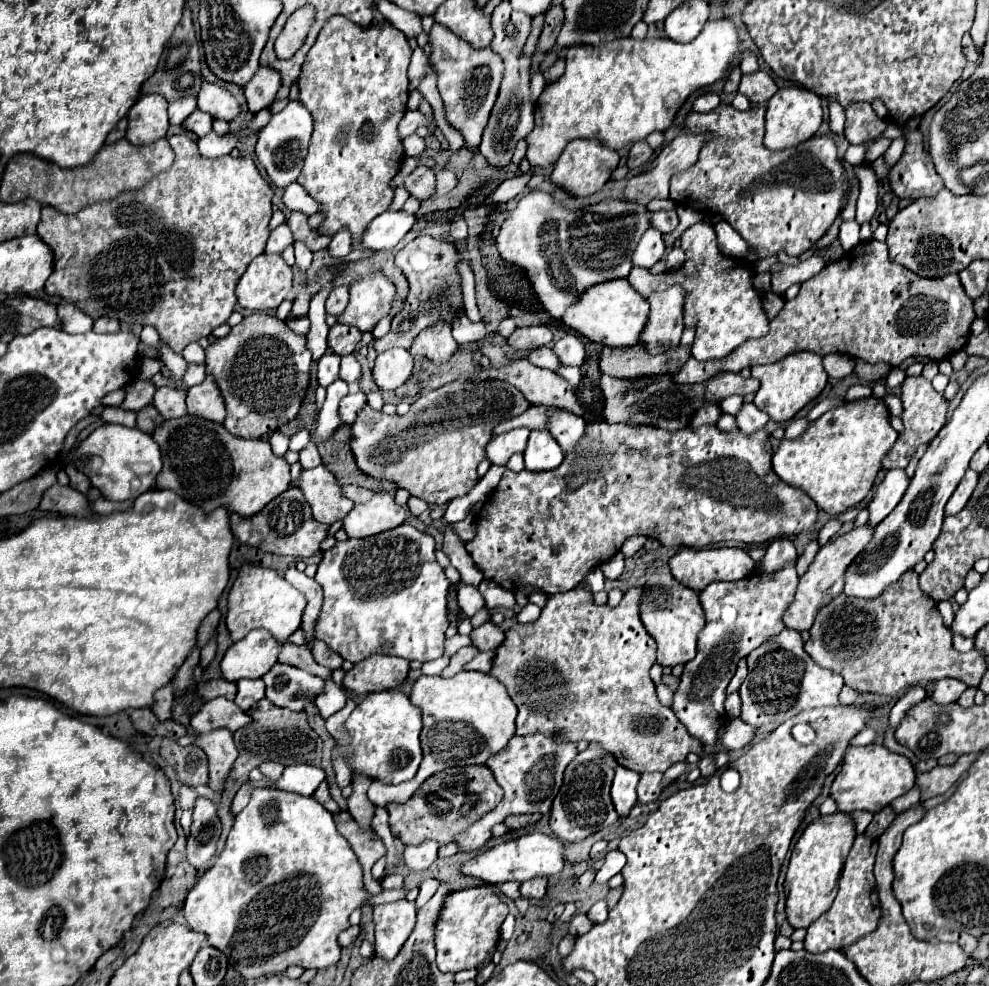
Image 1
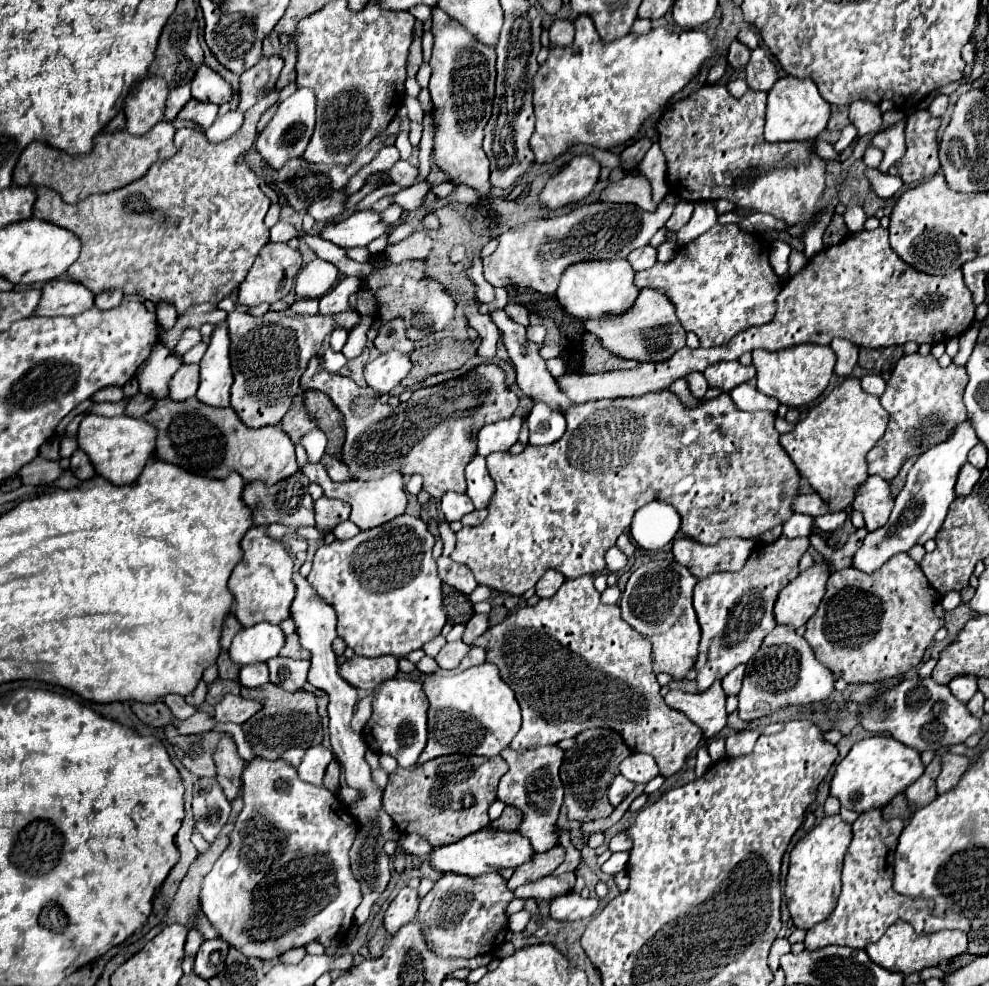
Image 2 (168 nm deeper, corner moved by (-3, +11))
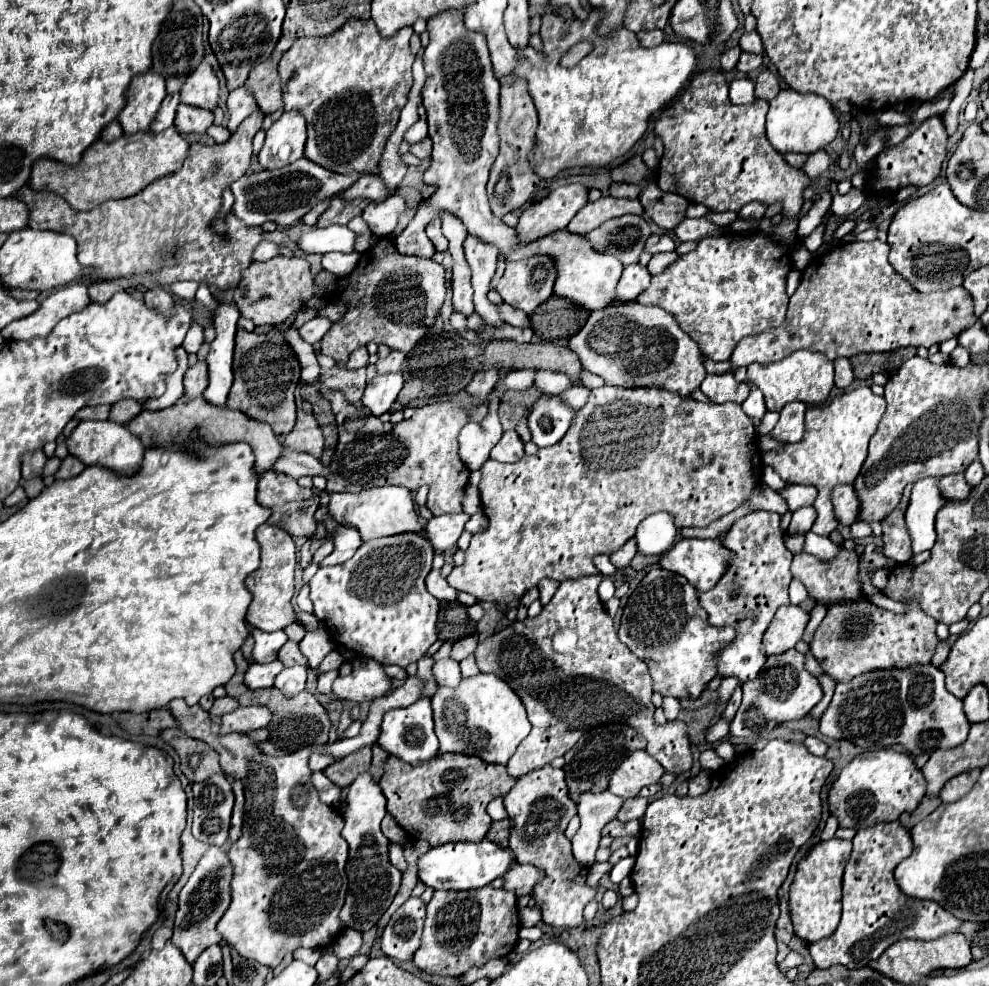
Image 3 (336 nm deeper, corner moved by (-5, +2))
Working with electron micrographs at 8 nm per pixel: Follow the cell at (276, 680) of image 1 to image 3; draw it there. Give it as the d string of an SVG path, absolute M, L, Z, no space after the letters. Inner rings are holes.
M297 664L291 668L283 668L277 678L275 686L285 694L285 696L295 696L297 692L305 690L305 680L307 680L307 666Z

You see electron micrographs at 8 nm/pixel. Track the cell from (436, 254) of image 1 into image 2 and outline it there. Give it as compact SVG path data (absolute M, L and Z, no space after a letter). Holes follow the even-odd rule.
M399 317L399 319L393 319L393 321L387 321L379 327L379 335L375 337L375 347L379 351L389 351L389 349L399 349L403 353L411 353L415 347L413 347L413 341L407 337L407 329L405 329L405 321Z

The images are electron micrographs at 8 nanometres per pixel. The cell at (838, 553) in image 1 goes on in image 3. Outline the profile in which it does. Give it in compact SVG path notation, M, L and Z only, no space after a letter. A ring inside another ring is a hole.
M785 606L779 608L769 628L763 634L763 654L783 654L791 650L803 636L805 626L809 622L809 614L801 610L801 606Z

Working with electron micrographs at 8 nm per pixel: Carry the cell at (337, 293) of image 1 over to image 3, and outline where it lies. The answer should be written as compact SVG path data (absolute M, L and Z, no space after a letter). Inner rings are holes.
M317 316L317 318L309 320L307 324L303 324L303 326L299 328L299 336L301 336L305 342L315 344L315 342L319 342L319 340L325 336L325 332L327 332L329 328L331 328L331 320L325 318L325 316Z

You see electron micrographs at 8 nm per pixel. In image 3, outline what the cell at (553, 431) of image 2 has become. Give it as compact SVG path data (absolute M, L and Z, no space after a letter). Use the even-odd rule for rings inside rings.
M543 396L539 402L533 404L531 414L527 418L531 440L539 446L553 446L557 444L571 426L575 418L575 410L563 402L559 396Z

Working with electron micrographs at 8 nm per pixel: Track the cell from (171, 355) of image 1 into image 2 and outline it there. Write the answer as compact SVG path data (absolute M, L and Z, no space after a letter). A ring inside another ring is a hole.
M167 303L157 305L157 323L163 329L173 329L175 321L177 321L177 313L175 313L175 307L173 305L167 305Z

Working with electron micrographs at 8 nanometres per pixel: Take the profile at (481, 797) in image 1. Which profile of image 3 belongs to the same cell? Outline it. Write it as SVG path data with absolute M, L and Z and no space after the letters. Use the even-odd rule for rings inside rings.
M439 754L417 766L389 756L383 764L383 770L385 772L379 786L387 798L387 812L391 812L393 818L407 830L409 838L427 840L431 846L445 842L481 842L491 826L491 818L485 812L487 804L497 796L505 796L515 786L515 778L507 774L505 766L495 766L481 760L479 756L467 754Z

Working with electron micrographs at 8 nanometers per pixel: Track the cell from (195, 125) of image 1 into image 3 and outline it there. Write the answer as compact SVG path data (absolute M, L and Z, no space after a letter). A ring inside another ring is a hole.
M179 104L173 126L181 134L189 134L189 132L203 134L211 124L213 124L213 112L211 110L195 108L195 106L187 106L187 104Z

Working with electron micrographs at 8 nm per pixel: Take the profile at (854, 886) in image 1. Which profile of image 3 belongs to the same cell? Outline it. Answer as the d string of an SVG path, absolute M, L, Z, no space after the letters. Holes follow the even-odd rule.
M899 822L877 824L871 828L857 830L853 838L853 852L843 876L843 916L837 930L815 944L809 946L813 962L817 968L829 968L841 964L849 970L863 968L877 960L883 950L901 938L933 940L943 934L955 932L959 920L953 918L945 908L931 900L909 898L903 894L893 878L893 864L899 864L911 854L913 842Z

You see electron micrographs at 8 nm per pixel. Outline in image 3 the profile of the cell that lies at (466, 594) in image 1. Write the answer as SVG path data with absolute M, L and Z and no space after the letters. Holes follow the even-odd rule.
M431 570L427 576L427 590L437 598L437 600L455 600L457 590L449 586L449 582L441 576L439 570Z

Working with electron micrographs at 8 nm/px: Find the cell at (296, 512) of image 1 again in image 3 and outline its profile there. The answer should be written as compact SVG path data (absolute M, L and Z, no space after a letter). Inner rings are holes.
M263 472L257 488L257 502L271 510L271 516L267 522L281 522L281 526L287 528L291 536L311 536L317 530L317 524L313 520L315 510L319 508L319 496L311 488L301 488L295 478L279 472Z

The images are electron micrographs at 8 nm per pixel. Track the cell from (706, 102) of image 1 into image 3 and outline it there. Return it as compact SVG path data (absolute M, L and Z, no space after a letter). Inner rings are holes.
M731 46L723 56L721 56L721 70L733 70L735 68L735 64L737 64L737 60L739 60L739 56L741 56L741 48L739 46Z

